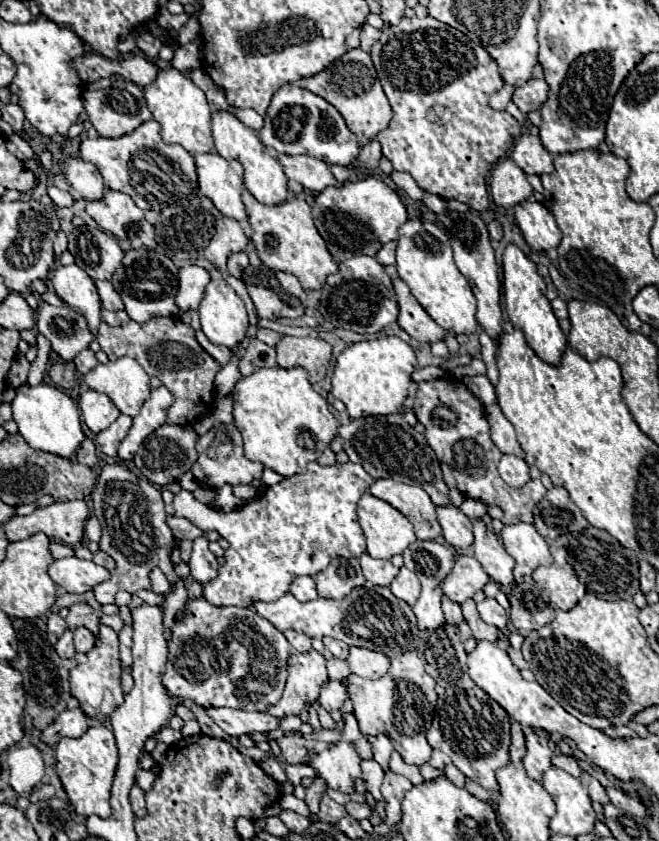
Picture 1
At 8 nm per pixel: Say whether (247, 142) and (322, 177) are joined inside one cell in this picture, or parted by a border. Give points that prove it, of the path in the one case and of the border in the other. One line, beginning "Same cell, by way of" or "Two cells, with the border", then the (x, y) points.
Two cells, with the border (276, 153), (277, 160), (279, 161), (279, 164), (283, 167), (283, 172), (285, 173), (285, 176), (287, 176), (288, 181)

